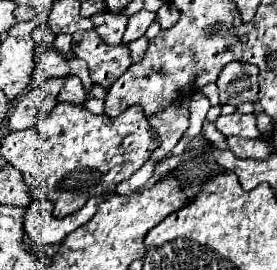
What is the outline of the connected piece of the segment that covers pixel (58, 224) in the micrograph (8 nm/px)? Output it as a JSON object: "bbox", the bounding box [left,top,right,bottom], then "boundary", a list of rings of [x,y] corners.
{"bbox":[23,198,97,246],"boundary":[[[89,198],[81,210],[77,210],[75,214],[67,214],[63,218],[53,216],[51,202],[37,200],[27,206],[23,228],[25,228],[27,236],[39,246],[61,244],[61,240],[67,234],[71,234],[79,226],[87,224],[95,212],[97,212],[97,198]]]}

